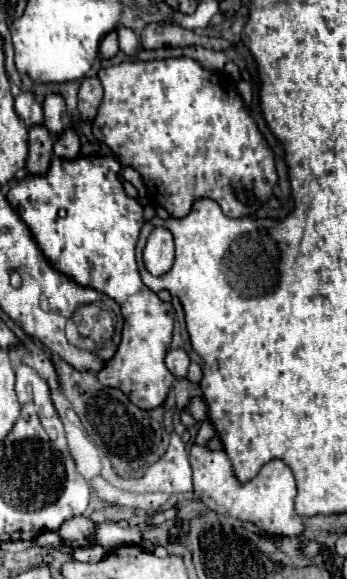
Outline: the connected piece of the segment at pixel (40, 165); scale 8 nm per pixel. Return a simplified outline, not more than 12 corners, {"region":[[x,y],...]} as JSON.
{"region":[[45,126],[29,128],[29,174],[47,174],[53,136]]}

